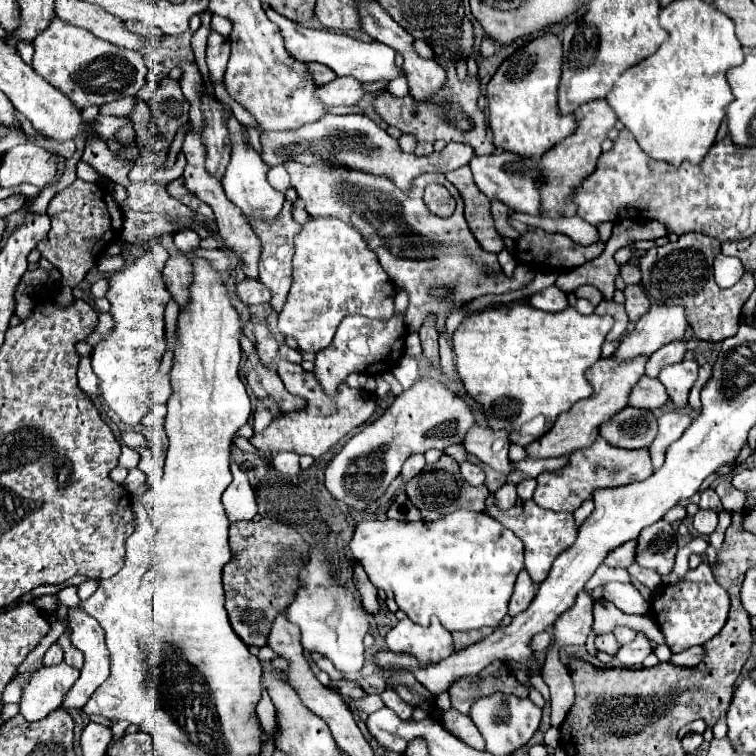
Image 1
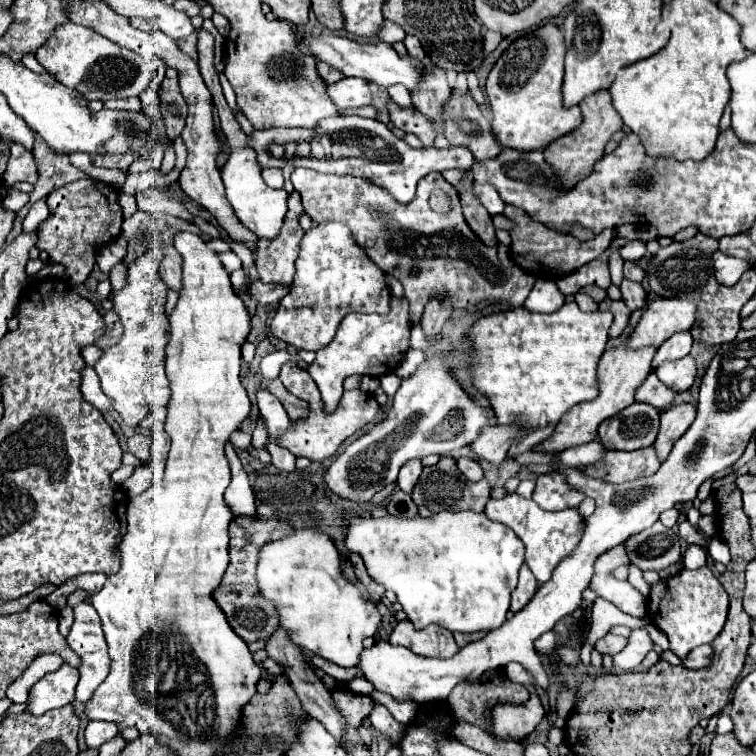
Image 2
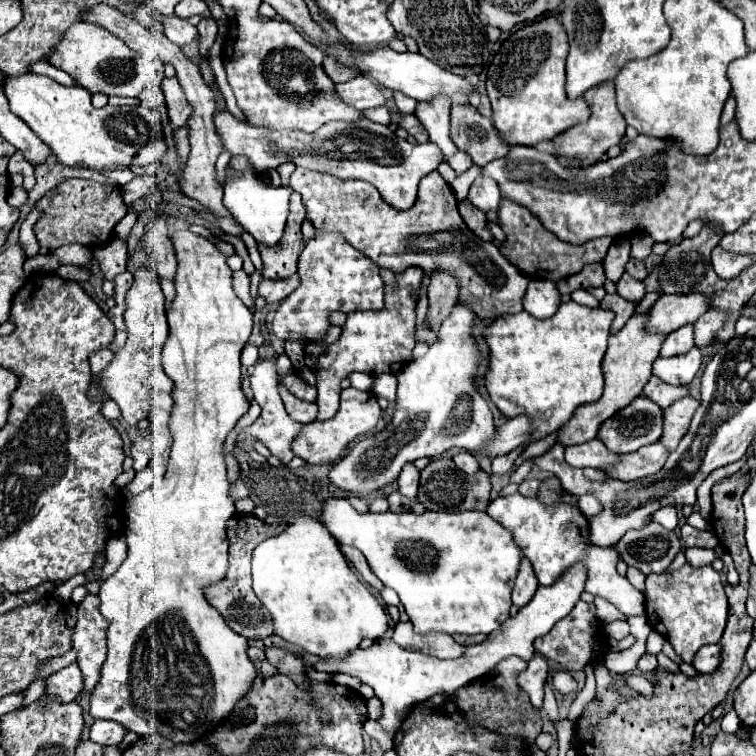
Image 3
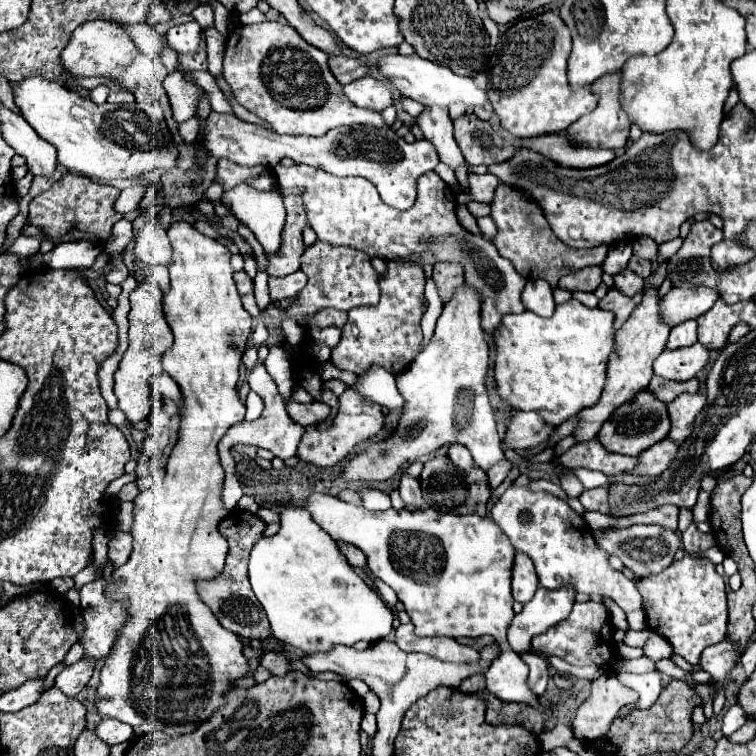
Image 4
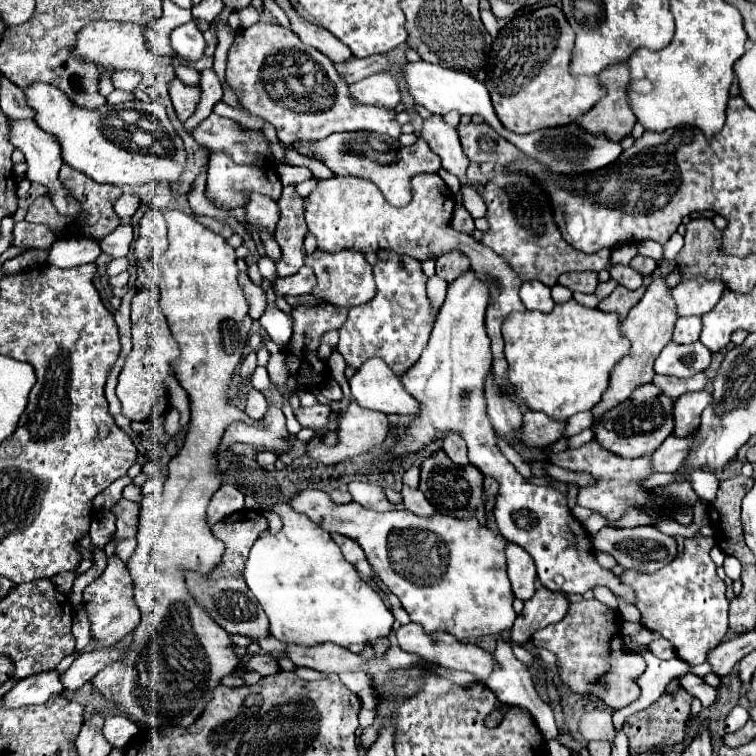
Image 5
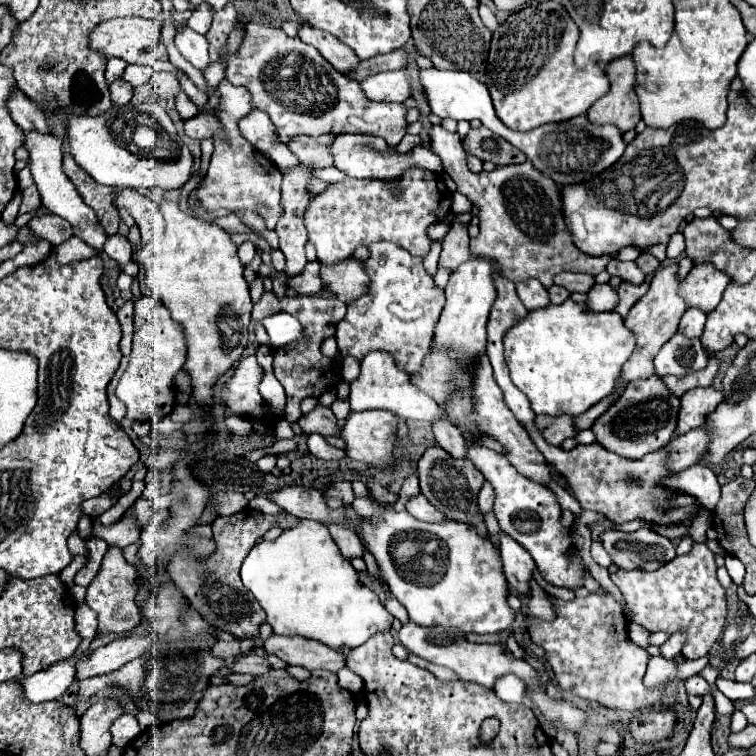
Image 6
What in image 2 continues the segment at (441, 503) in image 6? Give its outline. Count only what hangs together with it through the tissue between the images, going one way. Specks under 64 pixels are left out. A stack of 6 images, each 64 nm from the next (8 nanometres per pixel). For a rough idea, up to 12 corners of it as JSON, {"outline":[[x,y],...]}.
{"outline":[[452,456],[426,466],[412,490],[430,512],[484,512],[486,480],[468,482]]}

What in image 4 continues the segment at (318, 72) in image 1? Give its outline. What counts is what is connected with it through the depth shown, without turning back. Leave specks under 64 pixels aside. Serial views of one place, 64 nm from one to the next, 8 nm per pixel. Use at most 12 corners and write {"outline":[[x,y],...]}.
{"outline":[[330,56],[328,66],[340,84],[372,72],[354,58]]}

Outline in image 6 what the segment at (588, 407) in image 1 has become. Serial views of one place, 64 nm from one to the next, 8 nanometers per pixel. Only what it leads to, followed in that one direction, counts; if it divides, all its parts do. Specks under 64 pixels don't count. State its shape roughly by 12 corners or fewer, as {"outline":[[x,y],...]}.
{"outline":[[676,264],[658,270],[624,318],[636,348],[620,382],[654,376],[686,304]]}

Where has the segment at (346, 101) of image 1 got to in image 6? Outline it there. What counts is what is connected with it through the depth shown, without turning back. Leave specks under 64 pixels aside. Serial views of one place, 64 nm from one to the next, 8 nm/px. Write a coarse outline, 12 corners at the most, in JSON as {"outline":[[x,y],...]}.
{"outline":[[404,70],[362,80],[374,102],[404,102],[410,80]]}

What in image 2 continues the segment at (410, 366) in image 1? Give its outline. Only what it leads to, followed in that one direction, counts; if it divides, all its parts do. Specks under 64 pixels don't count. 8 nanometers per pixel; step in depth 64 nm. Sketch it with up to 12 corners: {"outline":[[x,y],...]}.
{"outline":[[412,350],[404,356],[396,376],[402,380],[424,362],[424,352]]}

